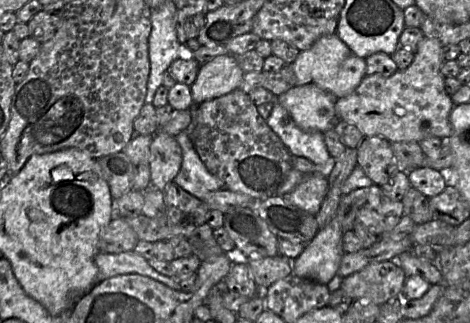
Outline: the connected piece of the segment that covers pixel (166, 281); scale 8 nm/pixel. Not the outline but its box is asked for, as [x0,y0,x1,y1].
[95,251,179,291]

